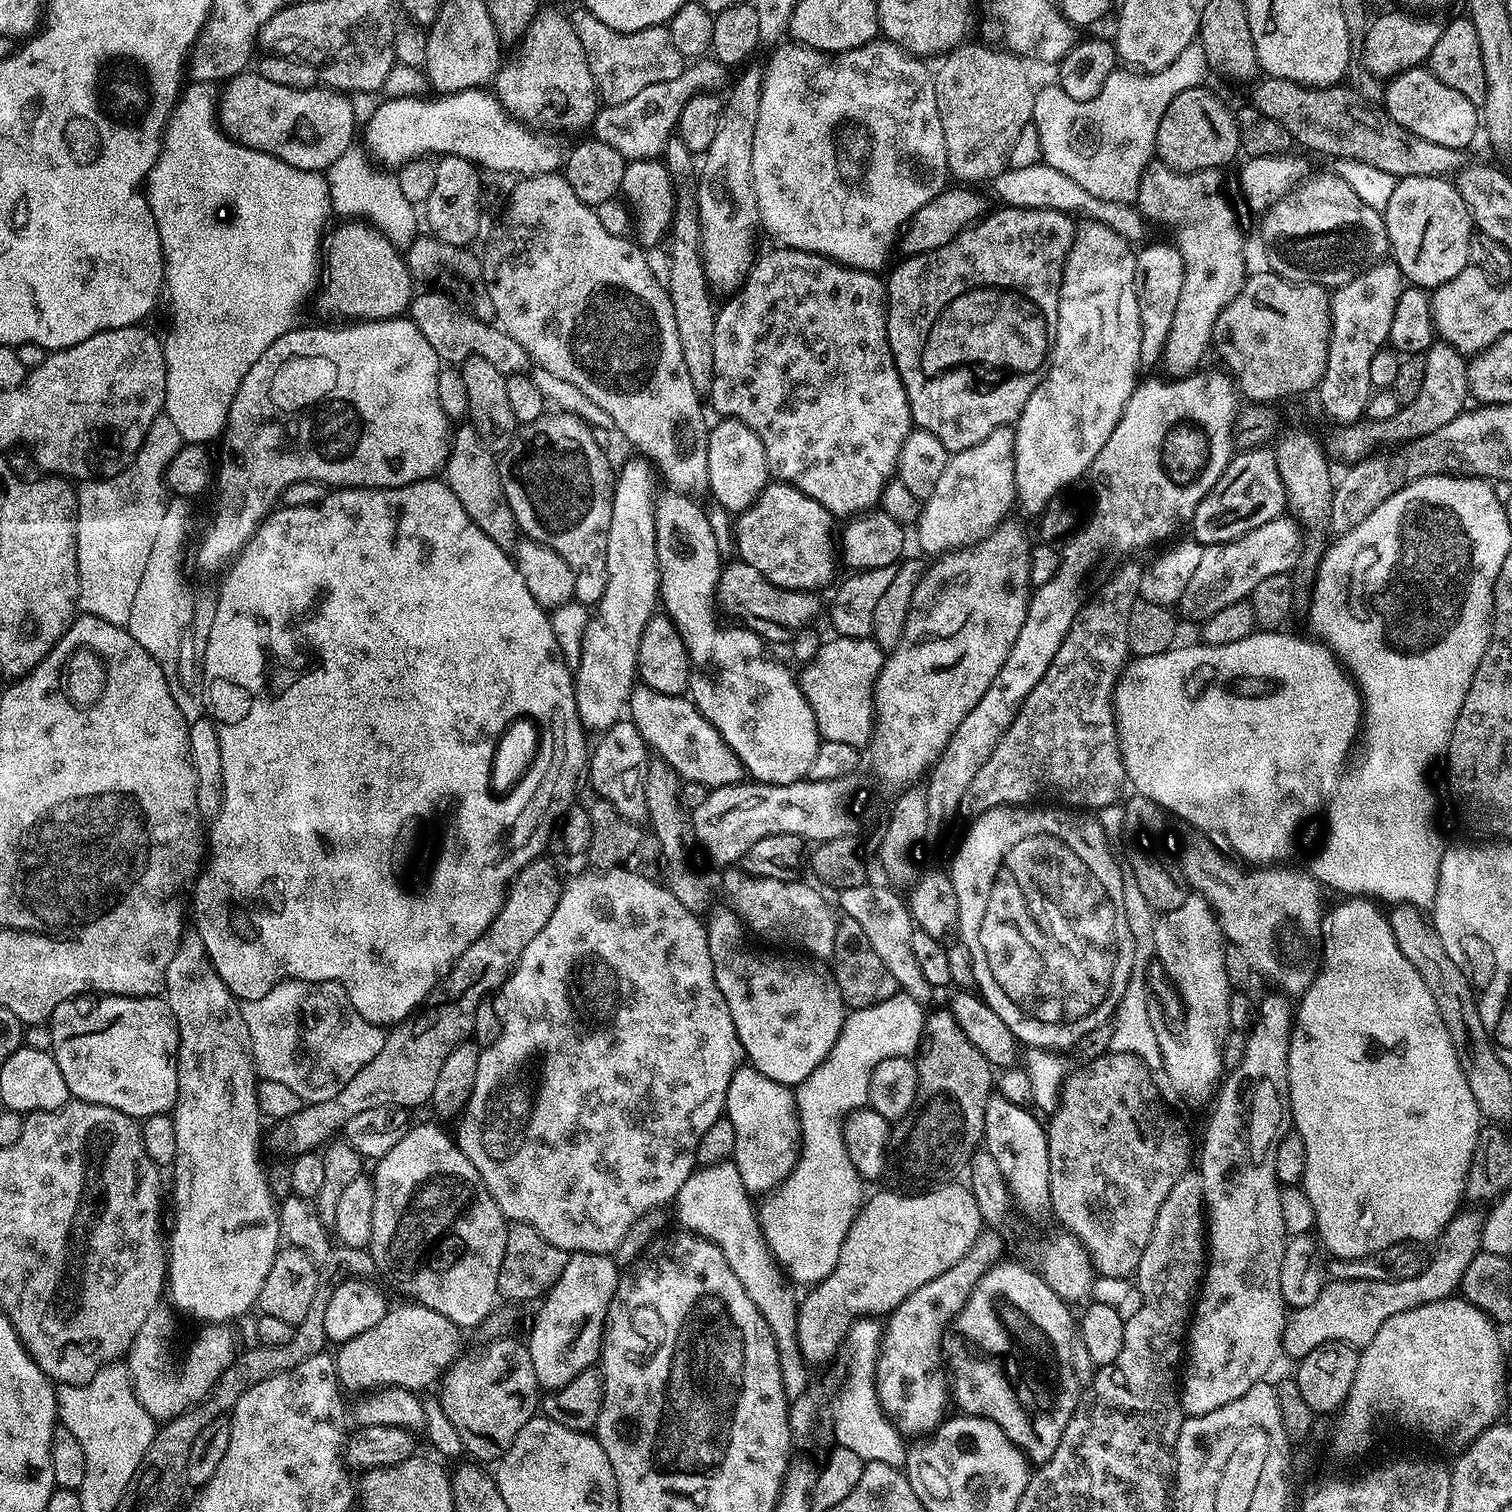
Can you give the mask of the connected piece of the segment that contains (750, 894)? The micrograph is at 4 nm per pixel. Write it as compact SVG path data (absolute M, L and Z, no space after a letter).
M740 866L725 867L723 872L724 892L729 900L727 903L743 920L749 933L757 932L768 940L785 940L788 944L801 944L809 952L809 957L831 957L838 916L834 908L832 913L831 906L824 901L825 893L819 887L811 888L808 884L788 880L792 878L753 876Z

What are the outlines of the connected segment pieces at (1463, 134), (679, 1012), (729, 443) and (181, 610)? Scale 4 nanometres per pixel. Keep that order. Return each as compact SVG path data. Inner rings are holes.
M1427 67L1411 68L1400 72L1387 81L1388 89L1384 92L1383 111L1398 126L1410 130L1410 134L1418 134L1418 138L1426 138L1426 142L1438 142L1438 146L1450 146L1461 150L1476 136L1476 128L1481 127L1482 116L1477 105L1470 102L1458 90L1450 90Z
M627 867L587 871L561 887L558 906L554 906L550 922L534 934L534 942L526 946L511 976L499 989L504 1029L498 1042L481 1051L476 1085L466 1109L470 1123L488 1128L489 1140L488 1144L465 1143L463 1150L509 1221L530 1225L542 1234L542 1238L546 1238L546 1242L569 1254L612 1254L638 1218L664 1206L660 1204L667 1200L668 1203L675 1201L682 1182L686 1182L697 1167L696 1151L698 1142L702 1142L702 1134L706 1134L706 1130L725 1115L724 1103L730 1078L745 1055L744 1047L736 1036L726 998L722 998L722 990L718 990L718 982L714 978L705 921L682 906L682 902L678 902L663 883L642 878L629 872Z
M720 418L711 425L708 434L710 450L710 482L708 492L728 512L739 514L748 509L763 494L770 483L768 459L762 438L741 420Z
M173 495L171 499L166 503L167 515L164 524L160 524L160 540L155 540L151 547L126 627L134 642L162 666L174 703L182 710L182 718L191 722L201 719L206 712L204 651L212 621L196 620L200 612L196 605L196 588L188 581L188 572L184 569L184 547L192 532L192 508L188 505L191 503L182 496Z

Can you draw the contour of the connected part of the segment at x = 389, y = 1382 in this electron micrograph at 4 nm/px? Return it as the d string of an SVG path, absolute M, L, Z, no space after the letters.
M407 1303L401 1308L389 1307L378 1326L362 1330L358 1338L350 1338L335 1349L336 1377L345 1389L375 1390L387 1386L424 1390L427 1384L435 1385L461 1355L459 1326L425 1304Z

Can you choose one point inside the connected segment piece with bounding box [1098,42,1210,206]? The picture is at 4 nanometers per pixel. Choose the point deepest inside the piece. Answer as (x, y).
(1131, 104)

